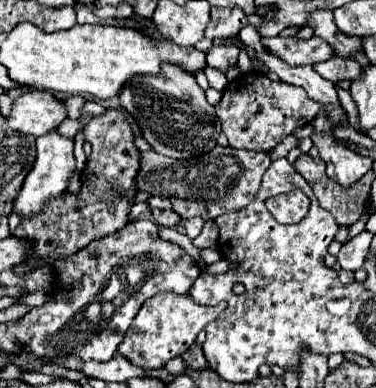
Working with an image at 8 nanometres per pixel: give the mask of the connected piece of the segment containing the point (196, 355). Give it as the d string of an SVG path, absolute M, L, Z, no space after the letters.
M195 343L195 345L183 355L183 359L185 359L185 363L187 363L193 371L203 371L203 369L207 369L207 359L205 359L199 343Z

